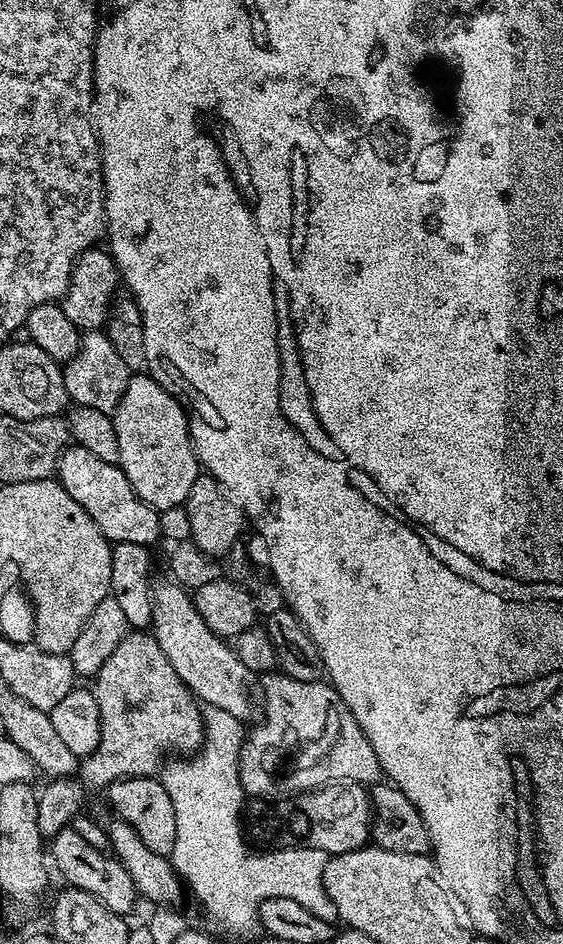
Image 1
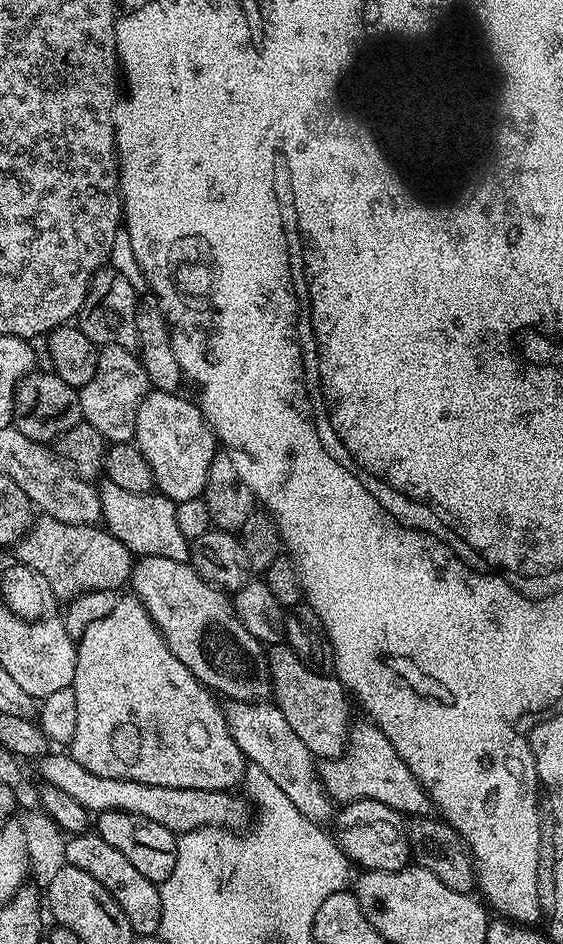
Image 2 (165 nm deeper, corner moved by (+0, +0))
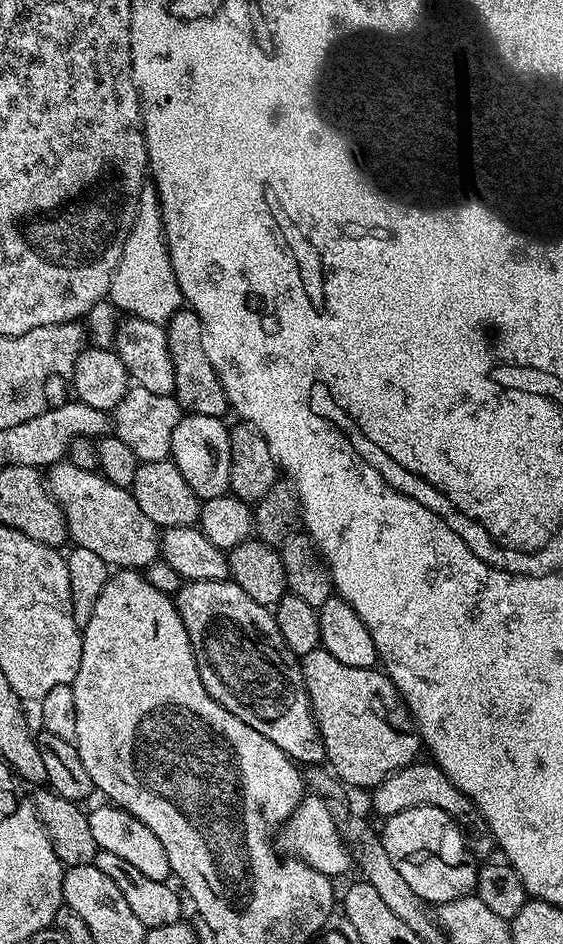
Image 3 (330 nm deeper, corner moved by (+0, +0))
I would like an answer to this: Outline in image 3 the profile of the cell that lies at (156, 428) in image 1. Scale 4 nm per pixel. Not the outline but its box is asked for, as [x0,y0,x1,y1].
[171,415,232,500]

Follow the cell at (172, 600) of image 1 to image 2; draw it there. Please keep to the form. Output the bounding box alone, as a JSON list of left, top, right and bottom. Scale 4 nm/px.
[226,702,333,825]

